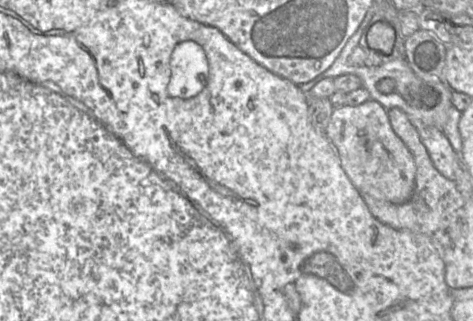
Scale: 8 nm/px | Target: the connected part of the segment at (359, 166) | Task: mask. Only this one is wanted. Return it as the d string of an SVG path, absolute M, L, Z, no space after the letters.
M377 101L358 106L334 108L326 136L336 148L341 166L362 195L371 195L393 204L407 202L414 191L416 165L414 157L393 131L388 111Z

